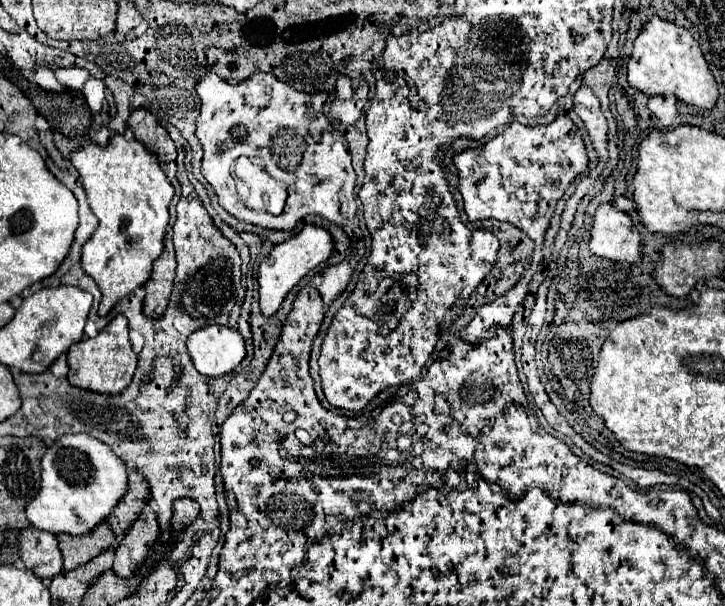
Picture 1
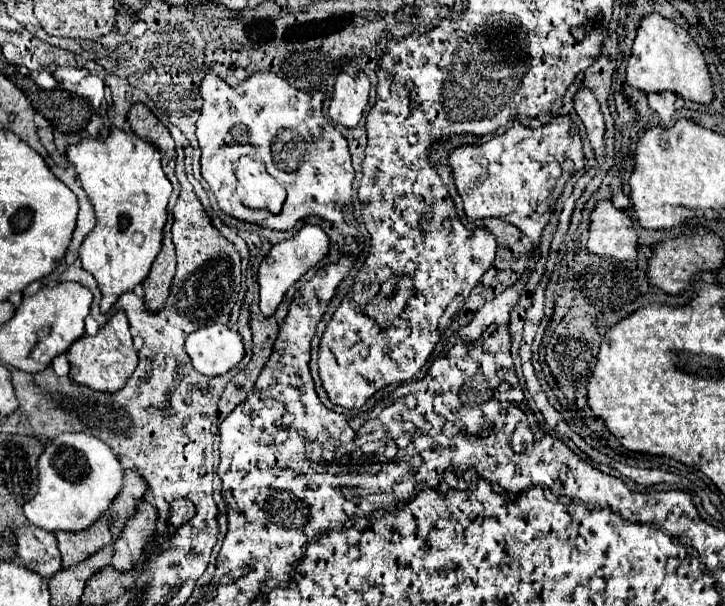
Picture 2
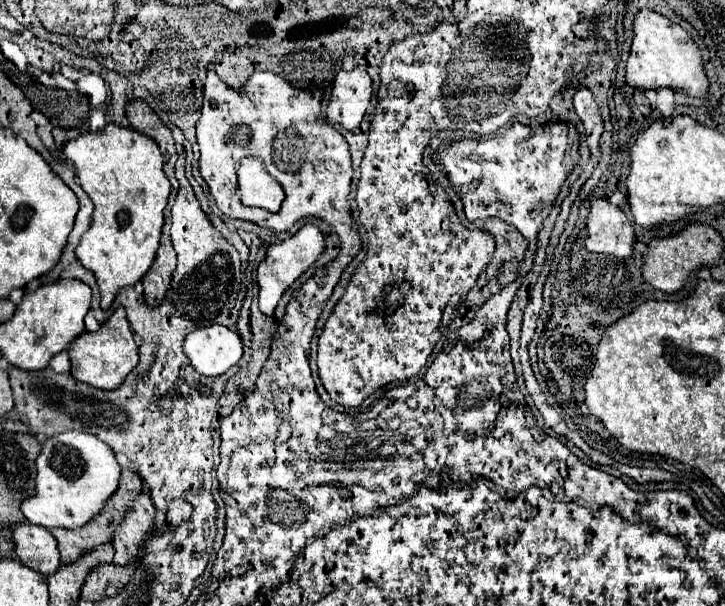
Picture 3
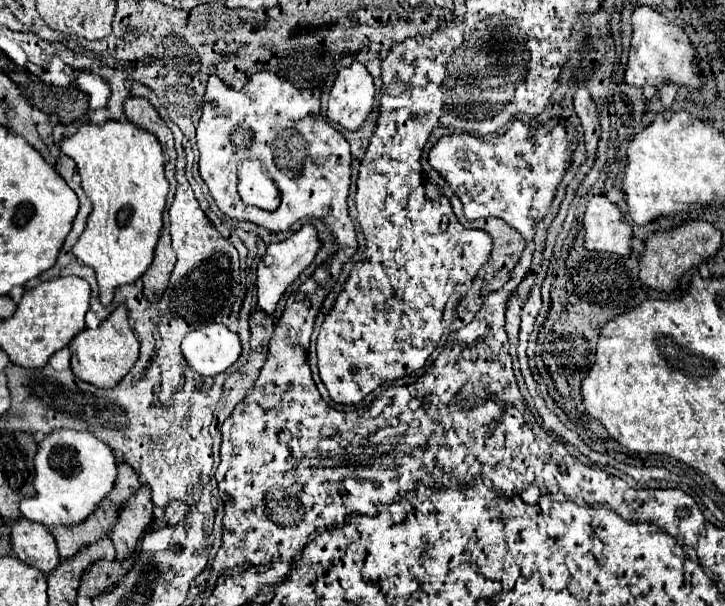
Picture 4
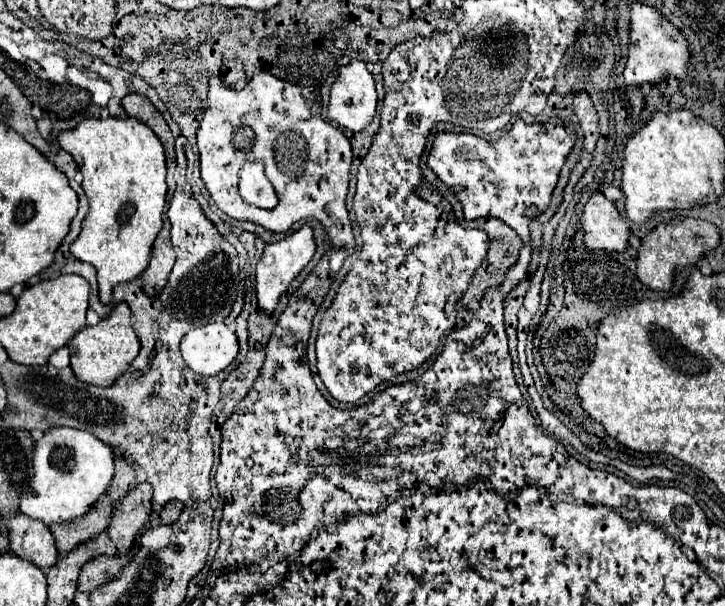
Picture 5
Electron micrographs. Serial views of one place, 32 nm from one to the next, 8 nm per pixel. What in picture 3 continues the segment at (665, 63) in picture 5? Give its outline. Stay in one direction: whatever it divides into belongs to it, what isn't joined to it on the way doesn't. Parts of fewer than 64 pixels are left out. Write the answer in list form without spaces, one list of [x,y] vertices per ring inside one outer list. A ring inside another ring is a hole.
[[[642,8],[634,16],[634,42],[626,66],[626,82],[636,88],[682,88],[690,96],[704,96],[708,88],[708,78],[704,74],[702,58],[698,46],[688,40],[682,26],[674,24],[666,16]]]

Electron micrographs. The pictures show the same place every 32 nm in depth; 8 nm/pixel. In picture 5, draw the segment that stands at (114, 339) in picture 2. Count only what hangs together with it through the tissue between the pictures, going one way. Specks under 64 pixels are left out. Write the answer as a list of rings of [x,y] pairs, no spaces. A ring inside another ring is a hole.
[[[118,302],[114,310],[100,320],[96,326],[84,326],[68,344],[72,354],[72,370],[78,380],[96,384],[96,386],[110,386],[116,376],[130,366],[130,362],[138,356],[140,340],[130,322],[130,308],[126,302]]]

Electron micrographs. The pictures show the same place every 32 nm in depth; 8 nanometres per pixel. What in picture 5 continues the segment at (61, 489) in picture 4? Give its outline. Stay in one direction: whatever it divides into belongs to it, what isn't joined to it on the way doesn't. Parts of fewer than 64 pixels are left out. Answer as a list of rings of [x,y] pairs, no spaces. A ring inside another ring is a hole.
[[[56,426],[44,432],[44,436],[34,442],[34,458],[32,458],[32,470],[34,476],[30,480],[28,492],[20,496],[20,512],[24,512],[30,518],[38,518],[44,524],[52,522],[68,522],[78,516],[82,516],[98,498],[102,492],[106,492],[112,476],[114,476],[114,452],[108,444],[98,440],[94,434],[78,428],[68,426]]]

